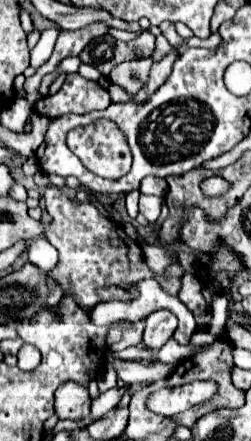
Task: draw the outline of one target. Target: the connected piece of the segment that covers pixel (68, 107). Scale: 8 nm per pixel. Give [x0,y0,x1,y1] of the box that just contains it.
[36,73,110,117]

